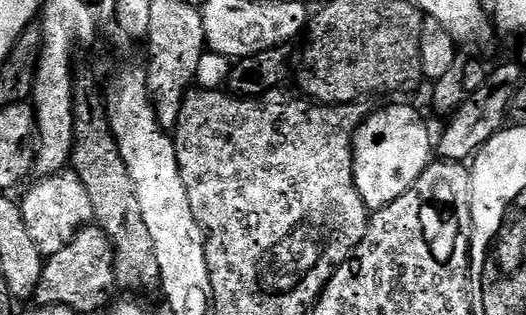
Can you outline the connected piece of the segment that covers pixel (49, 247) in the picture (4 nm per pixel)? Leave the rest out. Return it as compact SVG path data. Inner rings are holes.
M72 170L57 172L54 176L43 176L36 182L38 184L33 184L26 190L25 197L20 197L19 203L23 222L27 222L27 234L31 234L42 256L48 258L59 254L59 250L63 250L63 246L67 246L67 242L71 242L71 238L75 238L75 234L79 234L81 228L88 228L94 223L91 197L87 195L79 174Z

